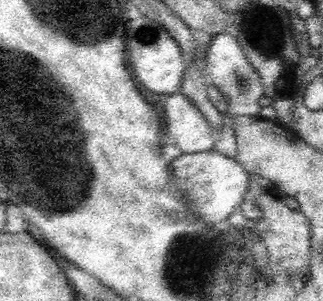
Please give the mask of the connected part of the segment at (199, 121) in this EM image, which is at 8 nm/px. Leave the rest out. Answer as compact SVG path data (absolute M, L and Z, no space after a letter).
M176 91L166 101L162 145L176 145L180 151L198 153L216 149L216 131L204 113L182 91Z

